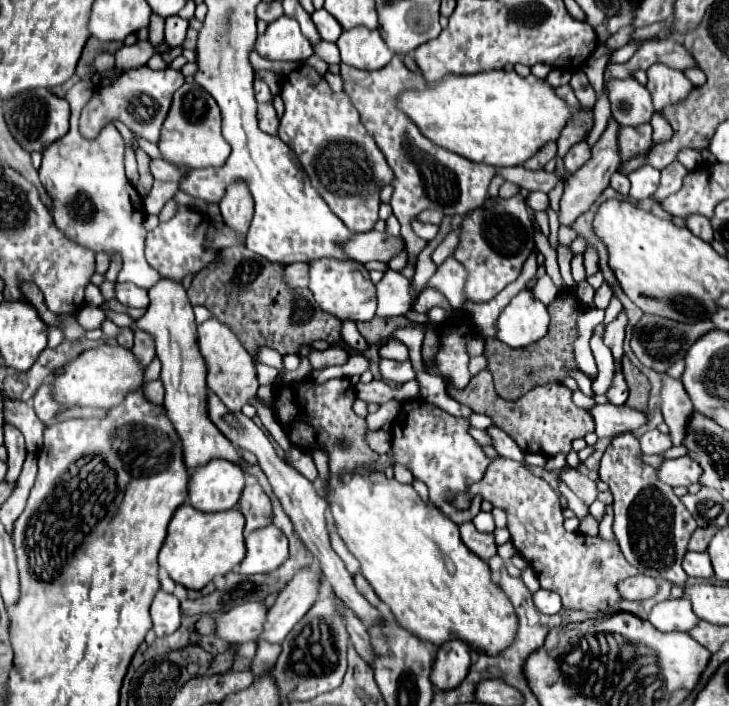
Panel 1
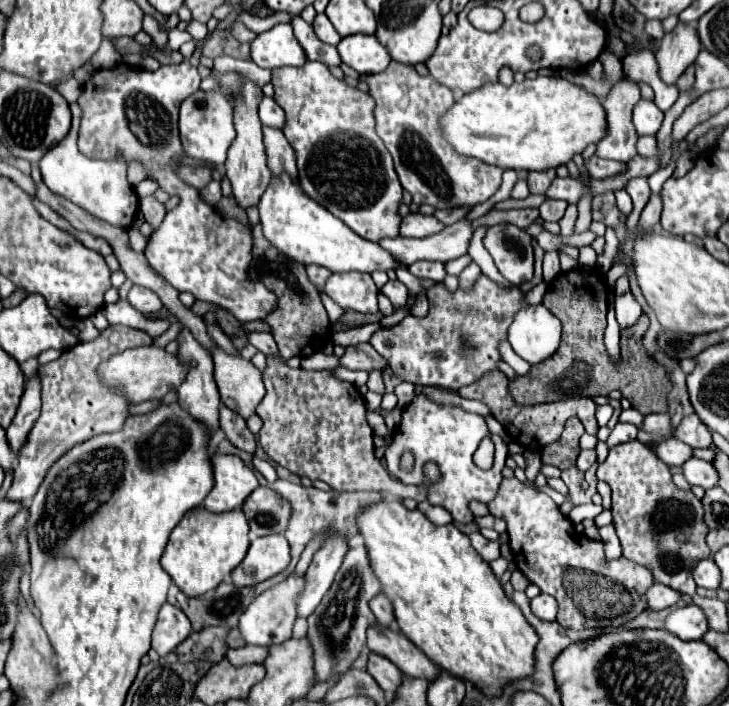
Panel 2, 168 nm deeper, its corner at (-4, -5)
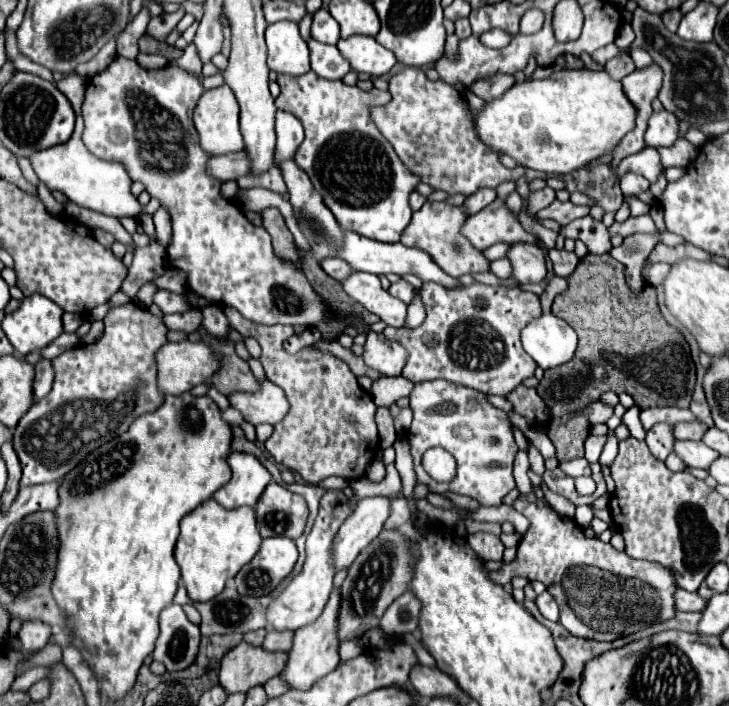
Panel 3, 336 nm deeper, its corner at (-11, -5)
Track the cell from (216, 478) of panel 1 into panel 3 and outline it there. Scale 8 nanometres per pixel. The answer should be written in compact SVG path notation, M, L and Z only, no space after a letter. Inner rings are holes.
M232 452L228 464L232 468L232 478L214 494L214 500L224 508L254 506L272 480L270 472L256 456L244 452Z

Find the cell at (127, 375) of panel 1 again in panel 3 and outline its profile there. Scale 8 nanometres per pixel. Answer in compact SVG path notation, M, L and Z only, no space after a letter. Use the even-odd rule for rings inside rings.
M204 342L164 344L158 354L158 386L166 394L182 394L212 378L220 360Z

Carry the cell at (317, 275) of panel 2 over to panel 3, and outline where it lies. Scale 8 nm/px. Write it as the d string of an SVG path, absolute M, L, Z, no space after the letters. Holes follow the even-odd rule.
M324 258L322 262L322 268L334 278L334 280L338 280L338 282L342 282L342 280L346 280L354 270L350 268L350 264L346 264L342 258Z

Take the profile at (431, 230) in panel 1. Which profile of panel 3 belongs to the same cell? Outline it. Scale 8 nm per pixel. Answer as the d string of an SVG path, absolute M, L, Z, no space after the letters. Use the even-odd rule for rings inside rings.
M426 202L418 212L414 212L410 224L402 232L400 242L406 246L416 246L432 256L432 260L450 276L464 276L464 274L476 274L476 272L488 272L490 270L490 260L476 250L468 240L460 234L468 214L464 206L452 206L448 202Z

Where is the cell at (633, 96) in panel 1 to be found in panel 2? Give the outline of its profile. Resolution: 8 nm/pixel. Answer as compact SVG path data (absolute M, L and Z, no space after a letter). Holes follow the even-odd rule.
M641 98L635 108L633 108L633 124L639 136L643 134L657 134L657 130L661 128L663 122L663 112L655 106L653 100L645 100Z

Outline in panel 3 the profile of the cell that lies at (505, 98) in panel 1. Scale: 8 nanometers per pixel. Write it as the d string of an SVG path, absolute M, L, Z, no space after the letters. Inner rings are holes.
M558 70L544 80L526 80L514 84L500 98L486 102L476 118L476 134L484 144L496 152L512 156L520 166L540 170L546 174L570 174L586 164L610 154L618 142L632 130L636 120L636 108L622 90L622 84L606 70Z

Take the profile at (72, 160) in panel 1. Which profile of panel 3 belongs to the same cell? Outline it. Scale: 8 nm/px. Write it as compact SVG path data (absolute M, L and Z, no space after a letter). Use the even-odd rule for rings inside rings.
M68 74L56 86L64 94L70 96L70 103L76 114L76 128L74 128L74 134L68 142L34 152L28 158L34 172L48 186L48 190L58 190L58 192L66 194L70 198L70 202L74 202L82 208L88 208L88 210L94 210L100 214L108 214L108 216L116 216L116 218L122 218L122 216L136 218L138 214L142 214L142 206L130 192L132 182L128 180L124 166L120 162L106 162L106 160L96 158L92 152L88 152L88 148L82 142L84 122L82 122L80 115L86 91L86 80L82 80L76 74Z

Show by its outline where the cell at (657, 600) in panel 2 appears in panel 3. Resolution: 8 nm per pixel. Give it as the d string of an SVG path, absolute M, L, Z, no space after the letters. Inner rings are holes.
M678 588L676 590L676 608L680 612L702 612L706 608L706 602L696 592L686 592Z

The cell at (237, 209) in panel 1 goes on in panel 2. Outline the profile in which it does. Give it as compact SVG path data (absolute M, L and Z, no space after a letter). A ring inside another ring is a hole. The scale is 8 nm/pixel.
M245 78L245 100L241 100L241 104L235 104L237 138L233 140L227 160L225 160L227 178L231 180L231 186L233 186L233 198L241 210L247 210L247 208L259 204L261 192L265 192L269 178L271 178L271 170L267 170L267 160L265 160L265 146L261 140L261 122L257 116L257 100L261 100L261 90Z

